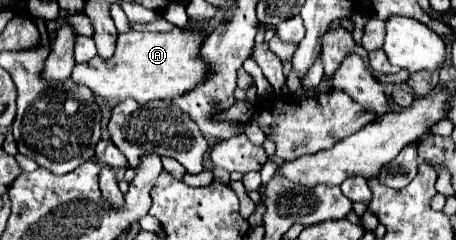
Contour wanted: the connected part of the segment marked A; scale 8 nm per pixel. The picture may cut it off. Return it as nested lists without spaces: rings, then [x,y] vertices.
[[[179,28],[169,32],[125,32],[119,34],[119,44],[111,60],[95,60],[75,64],[73,80],[89,86],[95,94],[109,100],[135,98],[139,104],[149,100],[171,100],[201,86],[209,76],[207,62],[199,56],[207,38],[207,28]]]

